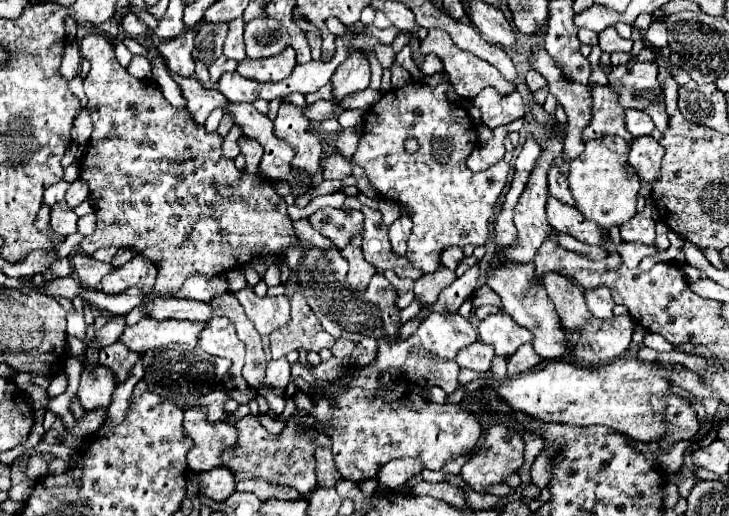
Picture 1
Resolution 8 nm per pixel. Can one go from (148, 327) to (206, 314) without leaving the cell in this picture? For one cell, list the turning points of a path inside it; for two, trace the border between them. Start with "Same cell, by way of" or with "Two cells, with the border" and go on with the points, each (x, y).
Two cells, with the border (147, 316), (151, 318), (156, 318), (157, 320), (176, 318), (183, 320), (206, 322)

